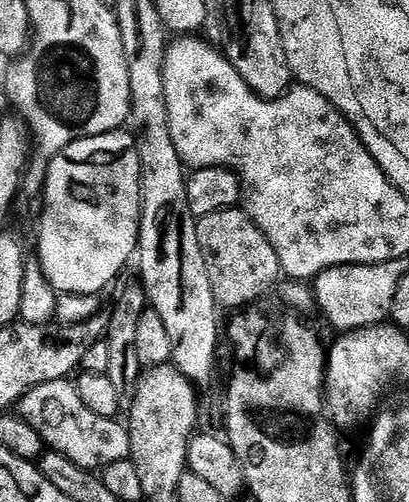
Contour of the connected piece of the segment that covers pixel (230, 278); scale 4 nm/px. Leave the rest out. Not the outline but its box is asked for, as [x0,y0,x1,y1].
[196,209,282,307]

